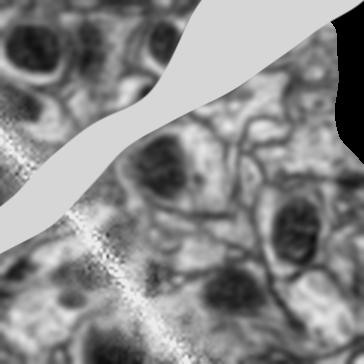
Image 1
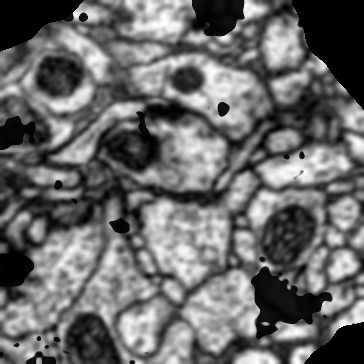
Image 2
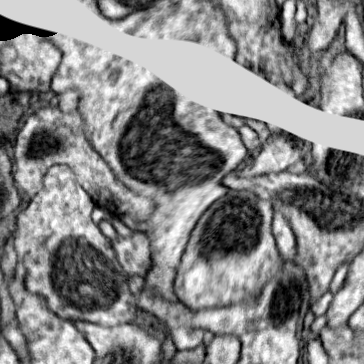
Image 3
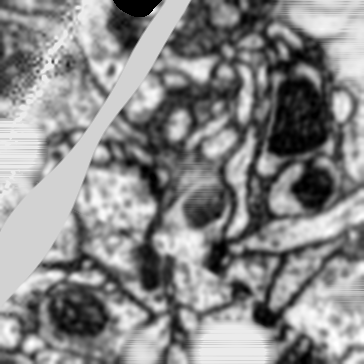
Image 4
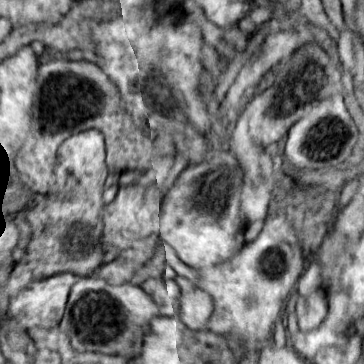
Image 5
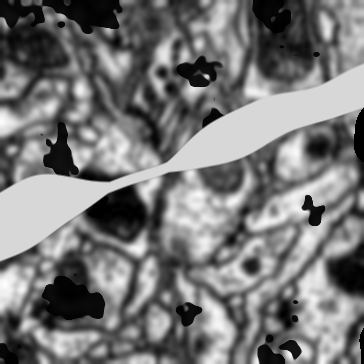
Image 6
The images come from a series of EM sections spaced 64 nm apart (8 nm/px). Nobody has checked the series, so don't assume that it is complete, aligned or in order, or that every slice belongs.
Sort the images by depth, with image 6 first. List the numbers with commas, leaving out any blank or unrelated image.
6, 4, 2, 5, 1, 3

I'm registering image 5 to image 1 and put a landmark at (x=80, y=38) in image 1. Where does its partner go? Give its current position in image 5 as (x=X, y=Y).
(x=315, y=181)

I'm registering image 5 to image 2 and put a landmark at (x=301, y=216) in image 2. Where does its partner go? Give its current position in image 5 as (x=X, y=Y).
(x=111, y=331)

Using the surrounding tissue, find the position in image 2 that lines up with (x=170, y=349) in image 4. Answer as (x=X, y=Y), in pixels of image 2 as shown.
(x=282, y=149)

